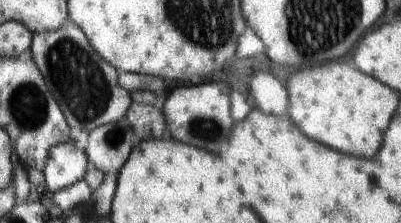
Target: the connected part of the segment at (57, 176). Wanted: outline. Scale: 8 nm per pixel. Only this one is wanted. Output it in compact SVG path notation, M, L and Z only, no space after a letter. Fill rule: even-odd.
M71 140L68 144L56 144L50 148L43 169L45 184L55 194L84 178L88 158L84 150L78 150Z

